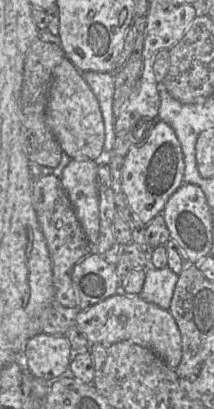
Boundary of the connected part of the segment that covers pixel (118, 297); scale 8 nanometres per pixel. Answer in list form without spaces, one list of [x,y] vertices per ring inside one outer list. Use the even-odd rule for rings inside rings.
[[[121,291],[103,301],[72,313],[72,322],[85,334],[90,344],[112,344],[129,340],[150,348],[169,367],[175,369],[182,356],[181,334],[177,323],[169,312],[138,296],[129,296]]]

